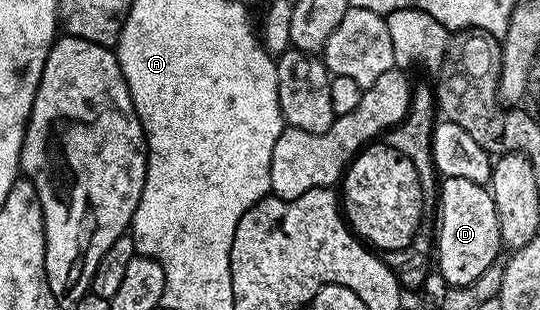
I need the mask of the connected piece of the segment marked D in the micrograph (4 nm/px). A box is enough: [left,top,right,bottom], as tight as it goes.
[434,177,502,288]

